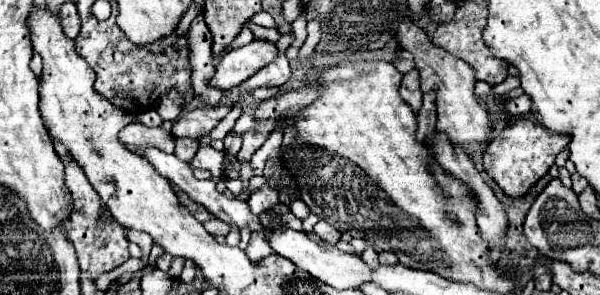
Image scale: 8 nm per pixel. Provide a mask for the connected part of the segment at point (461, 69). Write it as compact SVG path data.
M406 17L404 23L398 27L396 39L398 39L402 49L406 49L414 55L416 69L420 71L422 91L426 93L434 87L438 89L438 93L436 93L436 113L438 113L436 131L442 133L450 143L454 143L454 147L462 147L462 151L468 157L474 157L478 151L484 149L486 139L492 131L488 111L476 99L476 93L474 93L474 85L476 85L474 71L462 59L458 59L458 57L446 53L444 49L432 45L428 35L420 27L416 27L410 17Z

